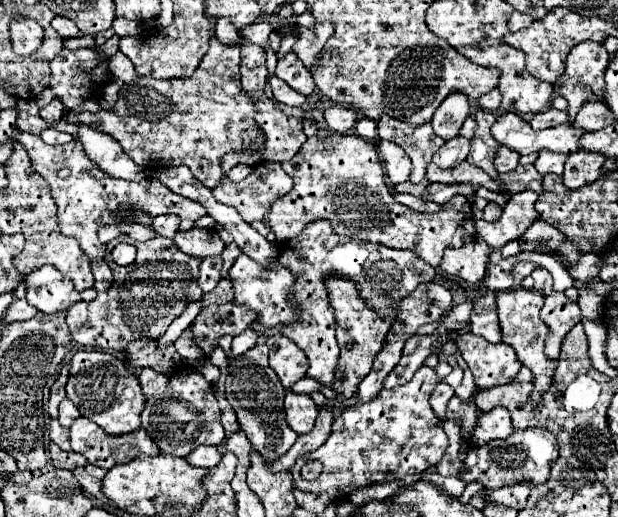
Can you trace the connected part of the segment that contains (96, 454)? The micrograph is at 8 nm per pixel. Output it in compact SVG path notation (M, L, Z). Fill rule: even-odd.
M76 418L70 426L70 444L72 450L84 454L90 464L110 470L116 464L128 464L138 458L138 454L158 456L160 450L150 442L150 436L140 428L134 434L124 434L118 438L110 438L110 434L102 434L94 422L88 418Z

